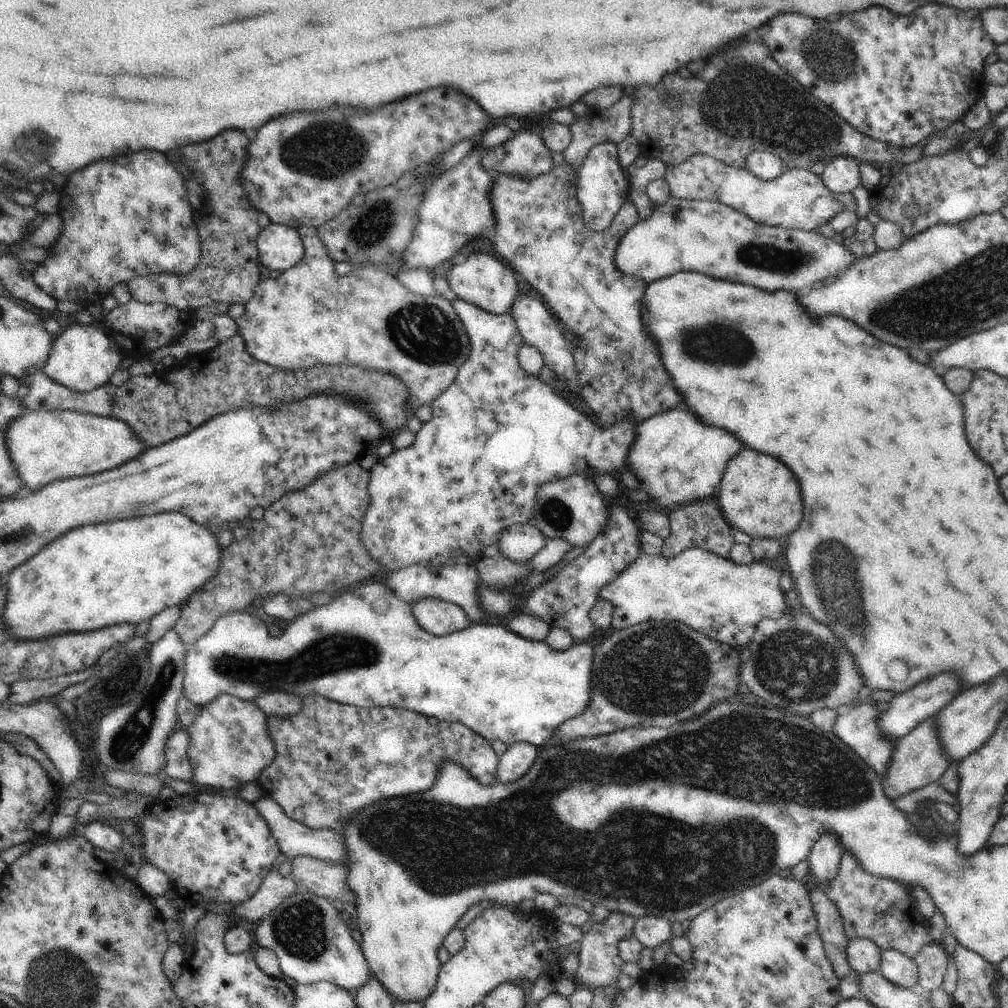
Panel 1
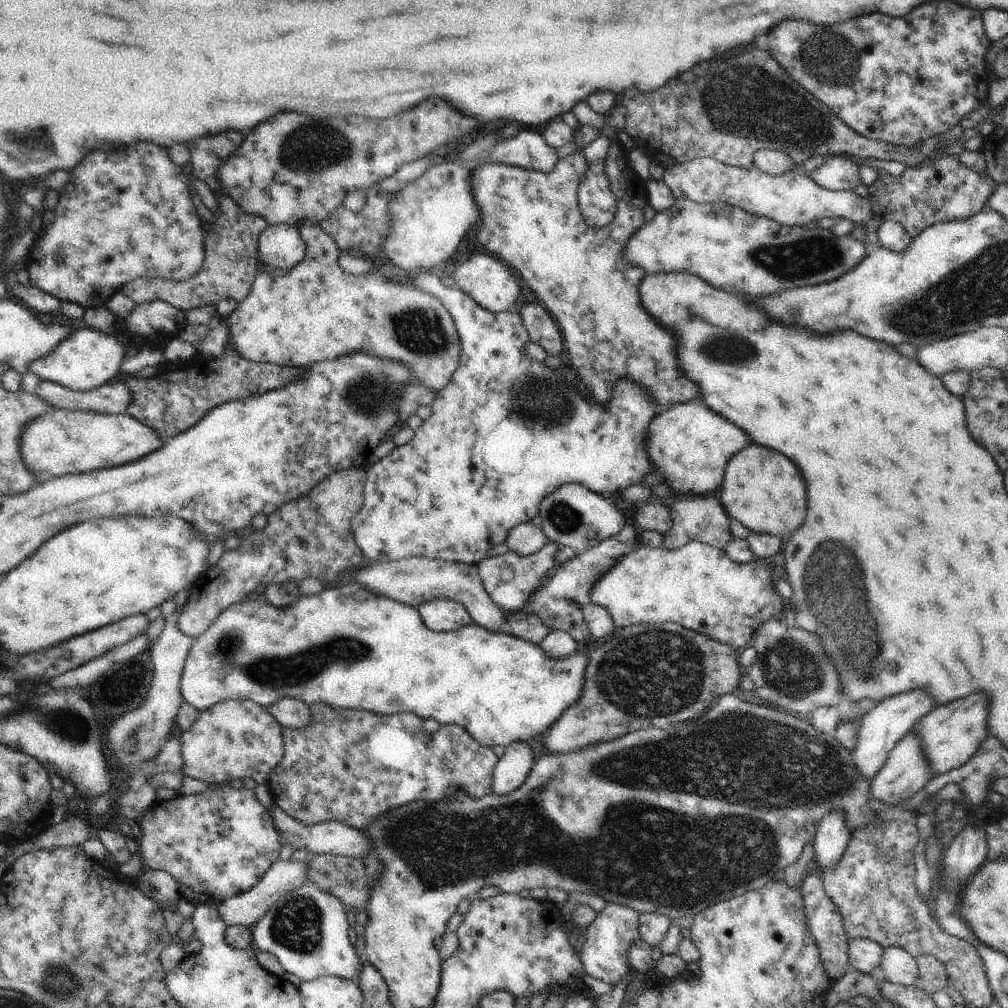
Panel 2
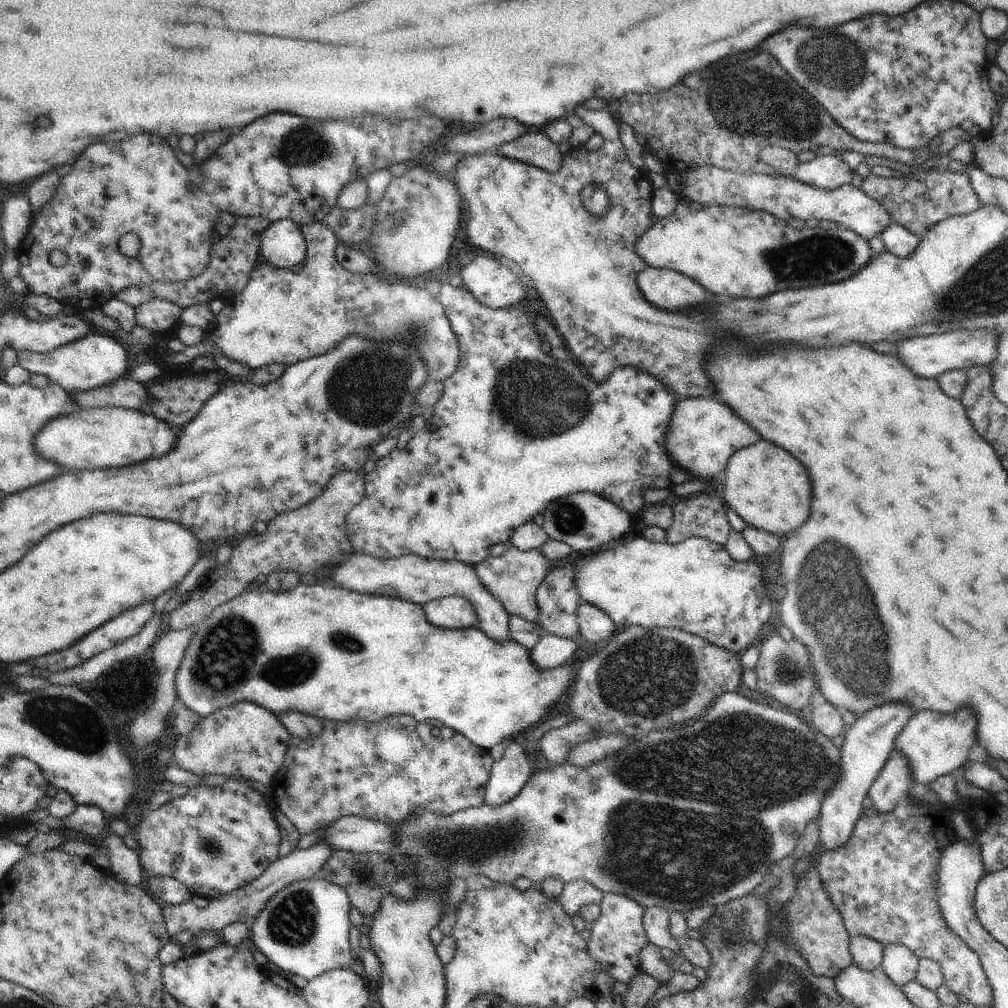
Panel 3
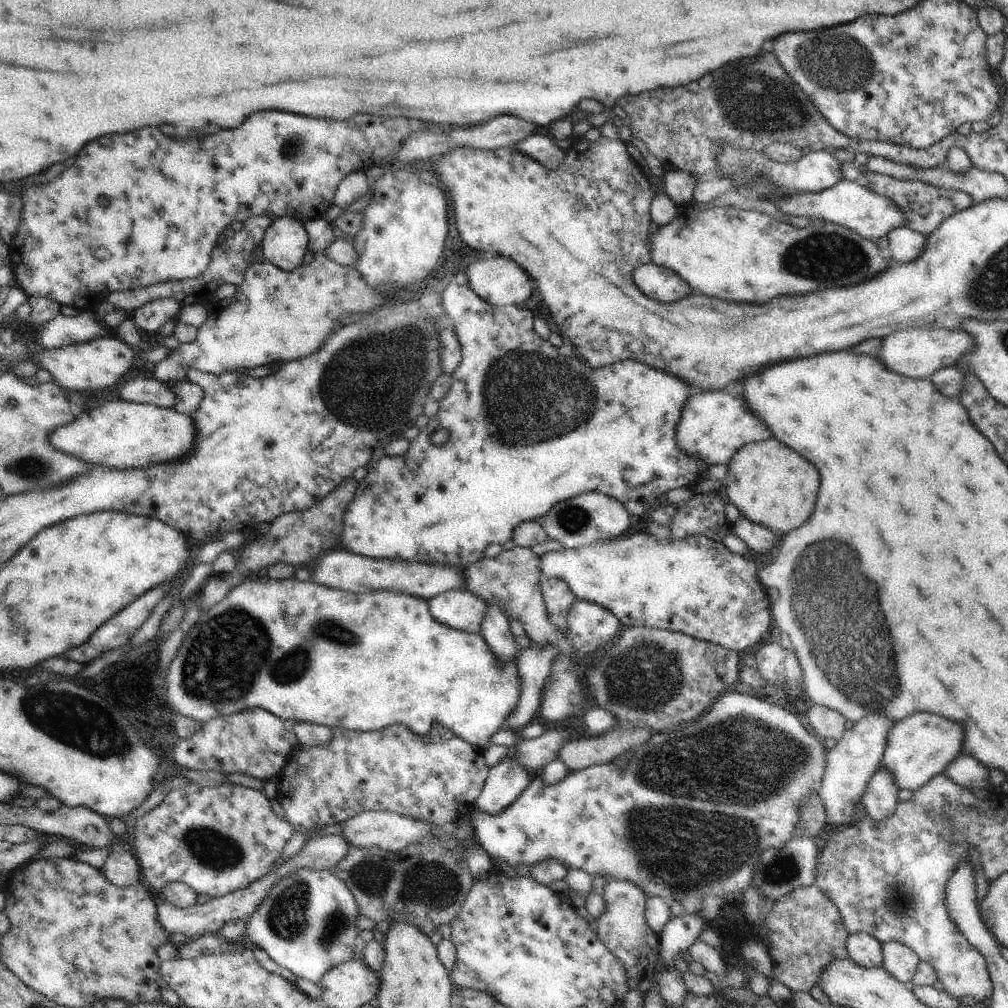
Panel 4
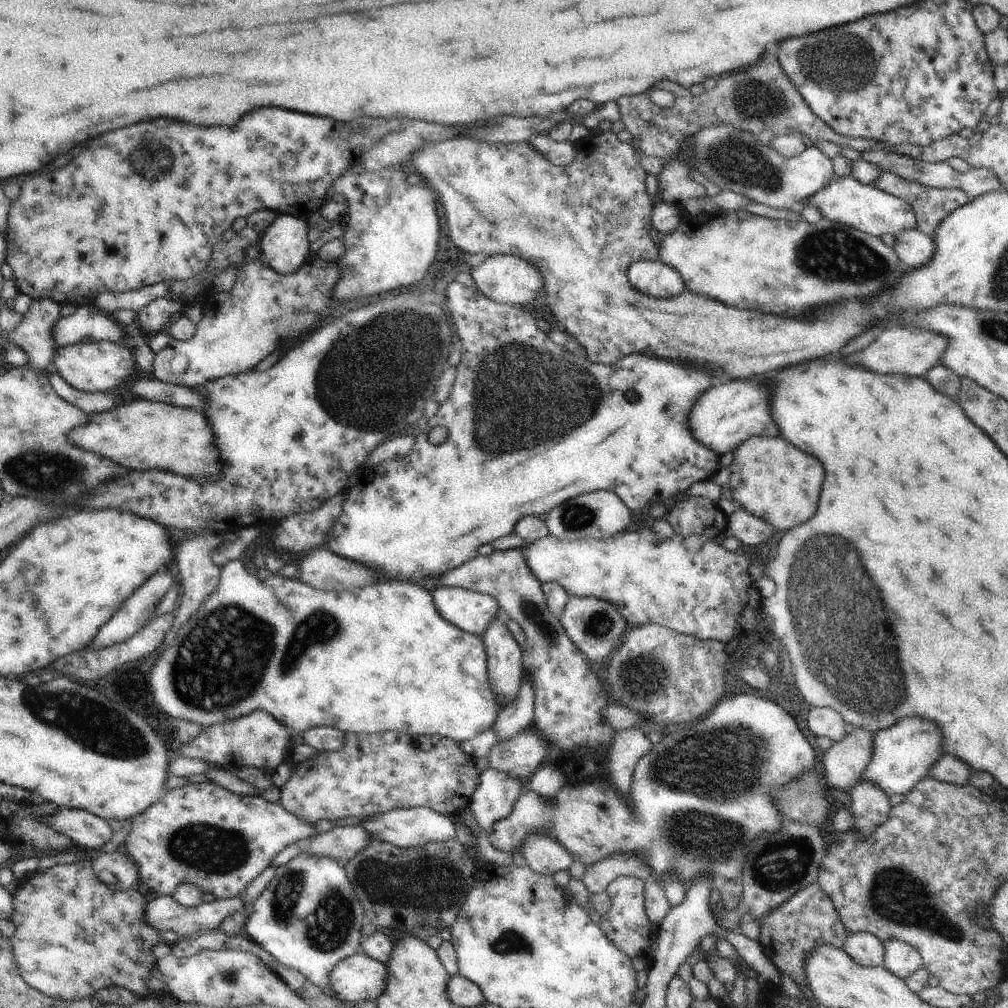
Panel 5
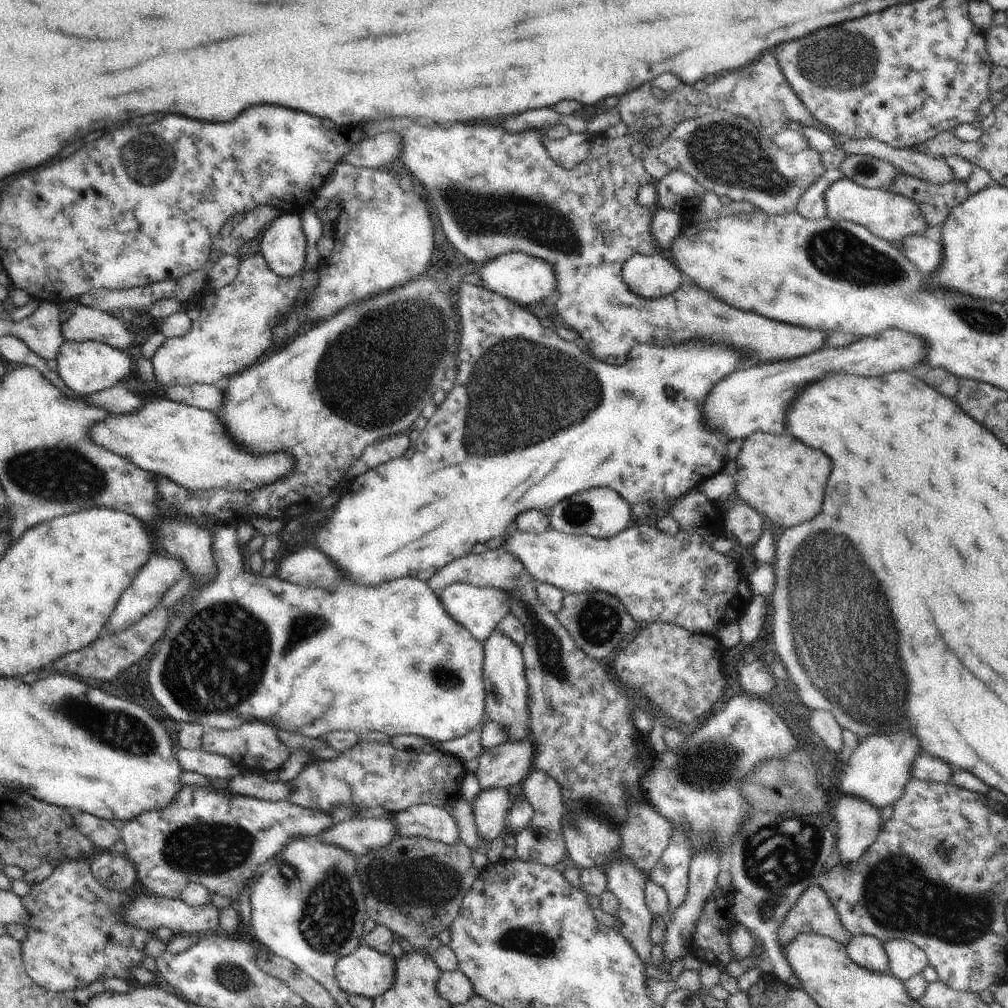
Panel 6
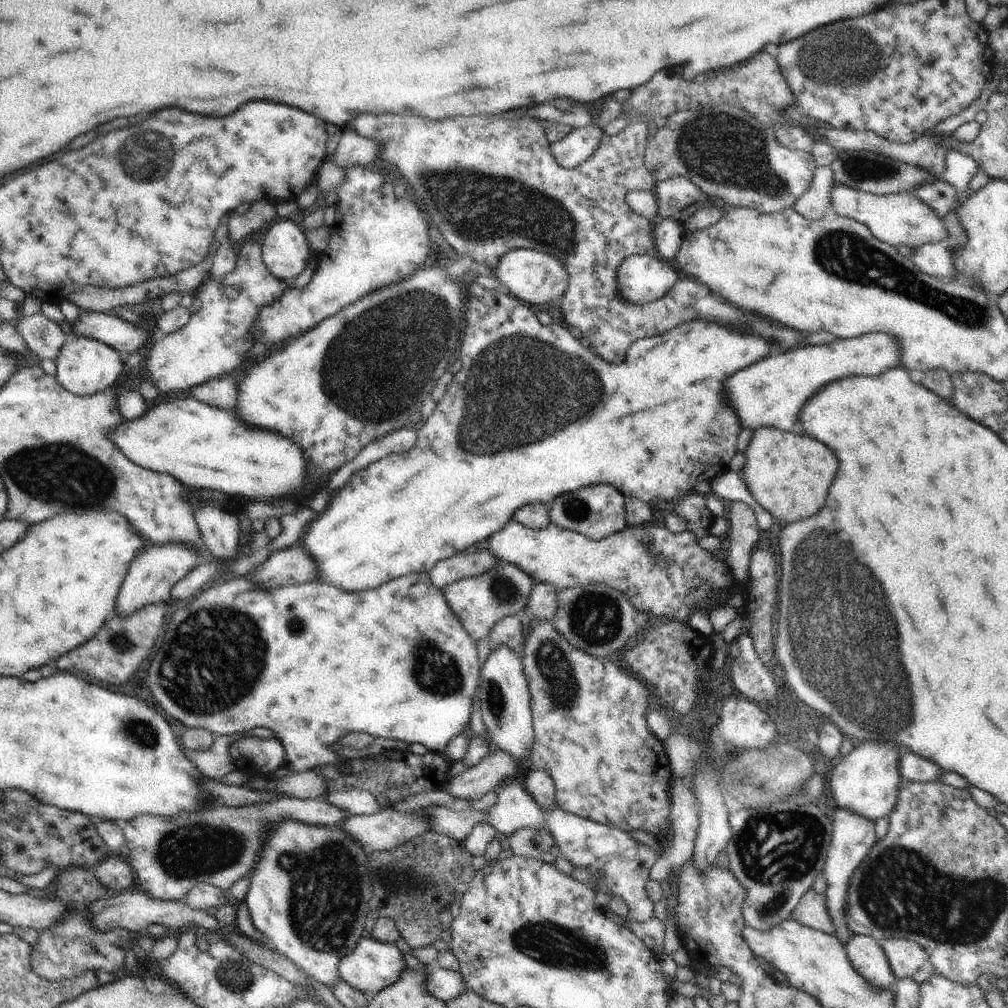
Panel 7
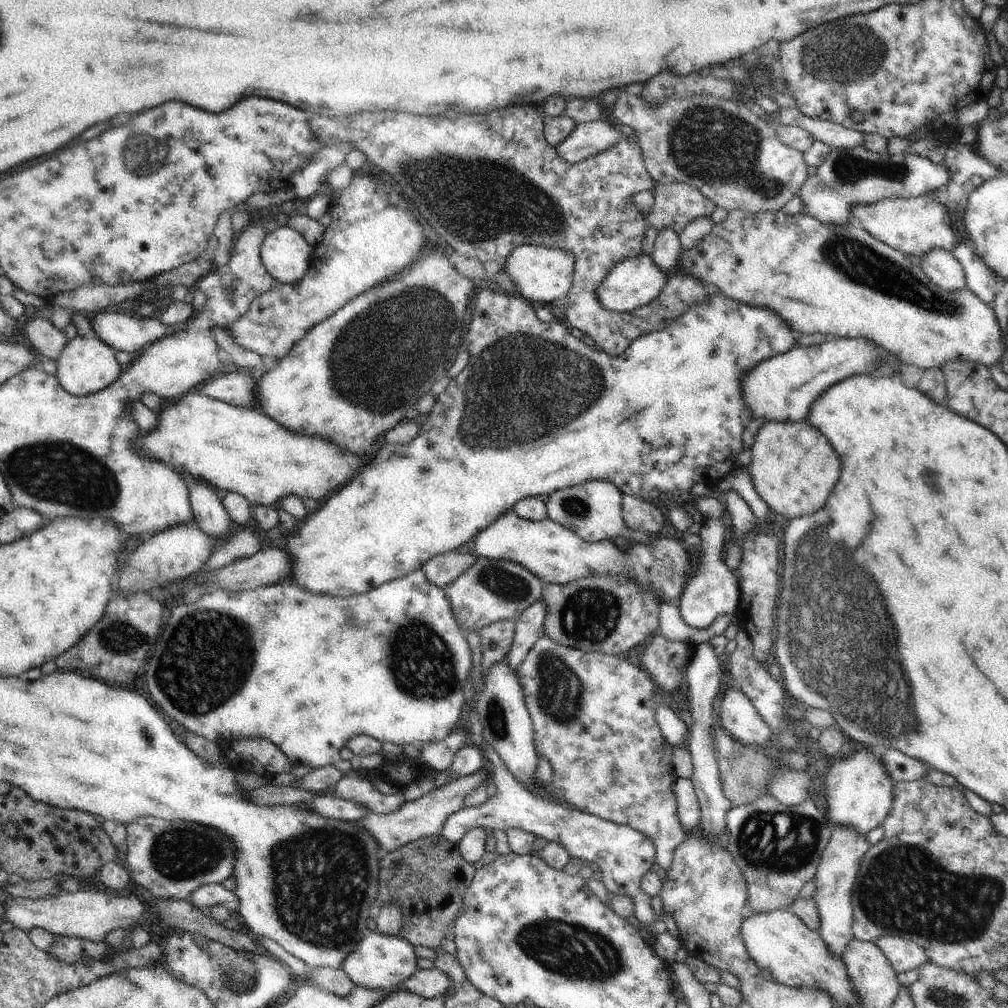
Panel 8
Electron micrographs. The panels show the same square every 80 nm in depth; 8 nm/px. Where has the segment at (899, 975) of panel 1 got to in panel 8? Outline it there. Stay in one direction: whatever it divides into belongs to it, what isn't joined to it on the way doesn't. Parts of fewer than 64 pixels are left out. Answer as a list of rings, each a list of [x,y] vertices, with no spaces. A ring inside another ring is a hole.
[[[900,936],[880,937],[875,945],[886,955],[892,968],[898,974],[919,968],[928,962],[927,954],[921,946]]]

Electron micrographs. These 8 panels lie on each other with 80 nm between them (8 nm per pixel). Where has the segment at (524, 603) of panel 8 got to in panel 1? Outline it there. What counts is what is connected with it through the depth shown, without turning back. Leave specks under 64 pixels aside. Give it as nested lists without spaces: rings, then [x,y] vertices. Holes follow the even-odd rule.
[[[422,598],[411,606],[416,622],[434,636],[461,632],[472,623],[459,605],[438,598]]]

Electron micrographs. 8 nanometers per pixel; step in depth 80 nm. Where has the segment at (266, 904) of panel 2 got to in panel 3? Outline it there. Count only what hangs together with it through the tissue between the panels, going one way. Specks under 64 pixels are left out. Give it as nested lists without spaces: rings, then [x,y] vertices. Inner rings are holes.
[[[324,840],[314,844],[306,850],[298,849],[290,852],[287,856],[277,859],[273,864],[270,864],[264,873],[250,882],[243,888],[234,890],[230,894],[226,894],[221,898],[210,901],[207,908],[198,908],[194,902],[190,899],[180,906],[171,905],[162,910],[162,916],[167,927],[168,935],[173,939],[182,932],[190,932],[193,936],[198,935],[202,931],[220,932],[226,926],[233,924],[234,922],[244,922],[251,924],[256,916],[260,915],[262,908],[266,905],[266,902],[276,896],[276,892],[284,890],[288,884],[292,882],[298,882],[298,880],[307,880],[313,878],[316,872],[320,868],[324,868],[324,864],[330,860],[330,856],[334,854],[336,850],[326,844]]]

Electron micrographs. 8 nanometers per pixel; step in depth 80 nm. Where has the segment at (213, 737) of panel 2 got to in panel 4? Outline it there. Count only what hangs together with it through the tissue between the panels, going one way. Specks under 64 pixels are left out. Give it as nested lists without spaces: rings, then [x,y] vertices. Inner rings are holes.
[[[262,708],[242,710],[230,716],[216,716],[188,740],[180,739],[174,749],[178,766],[192,771],[236,773],[269,781],[288,761],[288,753],[299,745],[290,725]]]

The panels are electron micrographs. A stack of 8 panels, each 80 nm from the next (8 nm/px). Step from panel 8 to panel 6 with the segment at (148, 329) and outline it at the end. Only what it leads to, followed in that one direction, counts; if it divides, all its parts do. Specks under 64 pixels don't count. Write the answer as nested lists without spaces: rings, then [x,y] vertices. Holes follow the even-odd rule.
[[[78,305],[71,315],[68,322],[62,325],[62,334],[67,342],[97,341],[134,353],[130,344],[130,329],[126,330],[129,324],[120,320],[117,314],[110,316],[110,313]]]

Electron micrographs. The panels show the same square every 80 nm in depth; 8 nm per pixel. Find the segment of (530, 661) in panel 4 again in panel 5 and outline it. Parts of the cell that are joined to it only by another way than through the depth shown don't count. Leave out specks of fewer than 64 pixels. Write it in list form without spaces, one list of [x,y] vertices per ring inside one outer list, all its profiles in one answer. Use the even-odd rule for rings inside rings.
[[[525,670],[516,700],[499,714],[496,723],[499,725],[503,740],[508,741],[531,729],[533,721],[534,688],[532,688],[532,676],[528,670]]]

